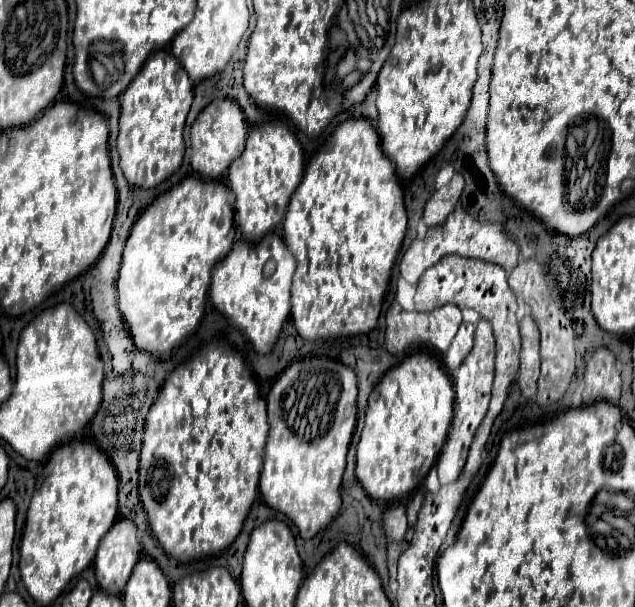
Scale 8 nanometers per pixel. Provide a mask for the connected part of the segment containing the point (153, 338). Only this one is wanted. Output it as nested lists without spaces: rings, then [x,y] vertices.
[[[189,176],[145,208],[131,228],[117,278],[119,312],[137,348],[163,358],[195,334],[205,312],[211,270],[231,250],[233,236],[233,194],[221,182]]]

